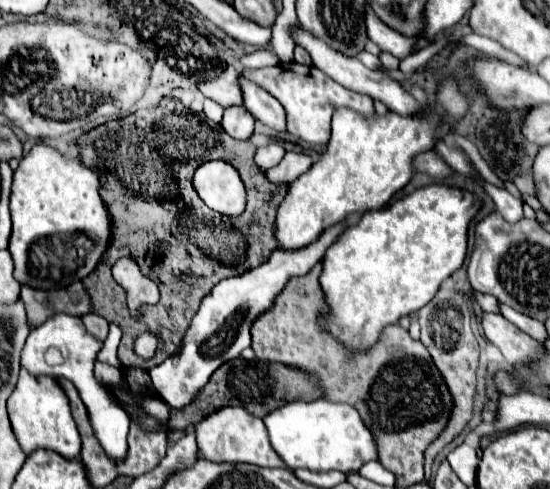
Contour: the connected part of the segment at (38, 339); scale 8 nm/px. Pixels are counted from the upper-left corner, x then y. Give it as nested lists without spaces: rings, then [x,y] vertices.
[[[58,313],[58,315],[52,315],[50,319],[46,319],[46,323],[42,323],[40,327],[30,331],[30,335],[24,343],[22,355],[20,355],[20,367],[38,377],[50,375],[50,377],[70,379],[76,385],[78,395],[82,397],[82,401],[88,409],[94,435],[98,439],[98,443],[102,445],[104,453],[114,463],[122,463],[128,453],[130,419],[128,419],[128,413],[118,403],[112,401],[112,397],[106,393],[102,383],[94,377],[94,361],[96,361],[96,353],[100,351],[100,347],[102,347],[102,343],[96,341],[84,329],[80,317]]]

